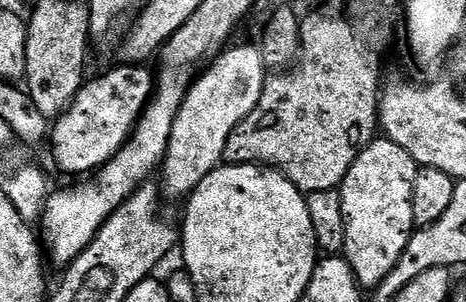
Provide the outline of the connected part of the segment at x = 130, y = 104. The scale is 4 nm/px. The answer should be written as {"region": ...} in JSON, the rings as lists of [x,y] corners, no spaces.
{"region":[[[135,62],[120,65],[120,68],[109,69],[96,80],[88,79],[76,94],[71,109],[54,121],[49,132],[49,147],[61,171],[79,176],[82,172],[94,173],[108,164],[125,146],[147,105],[151,103],[157,83],[152,69],[150,72],[147,66]]]}

